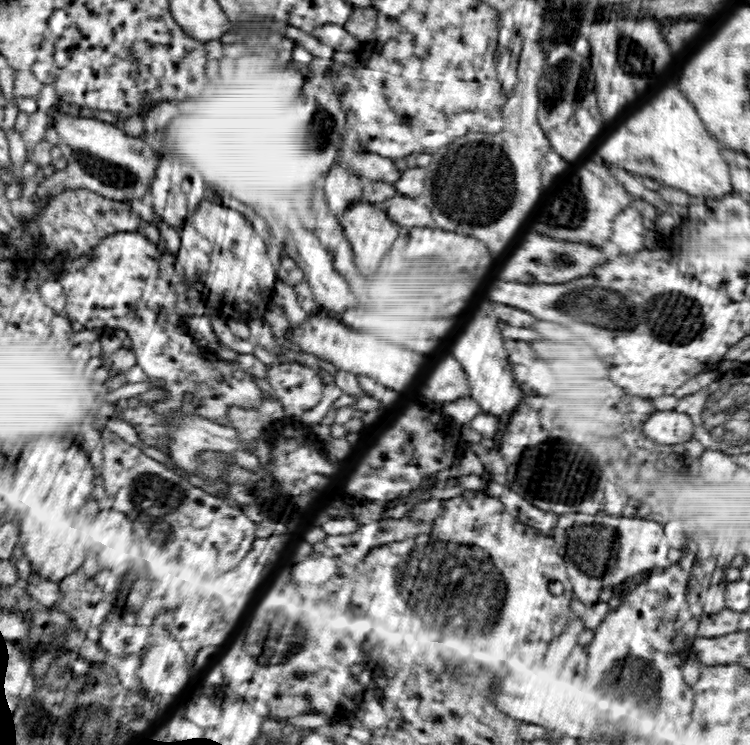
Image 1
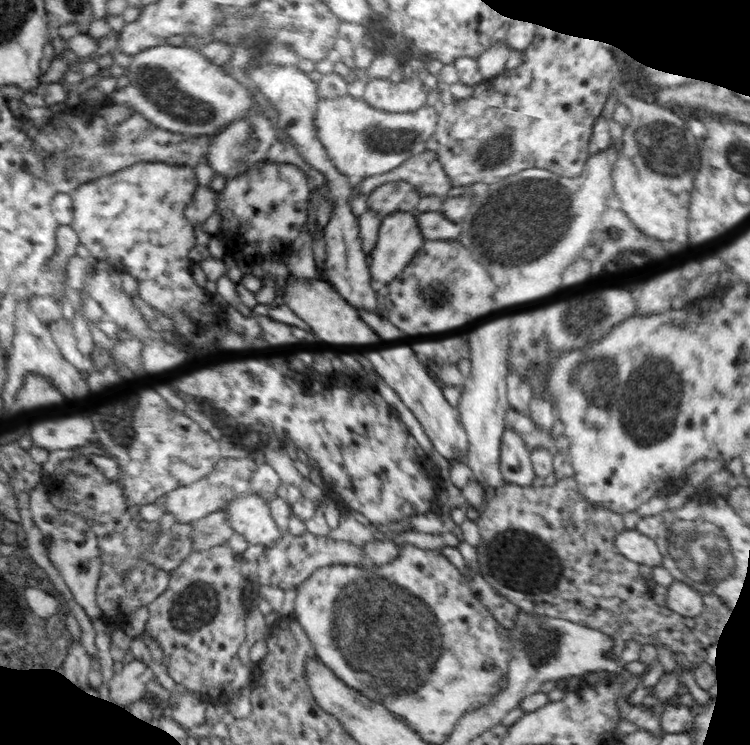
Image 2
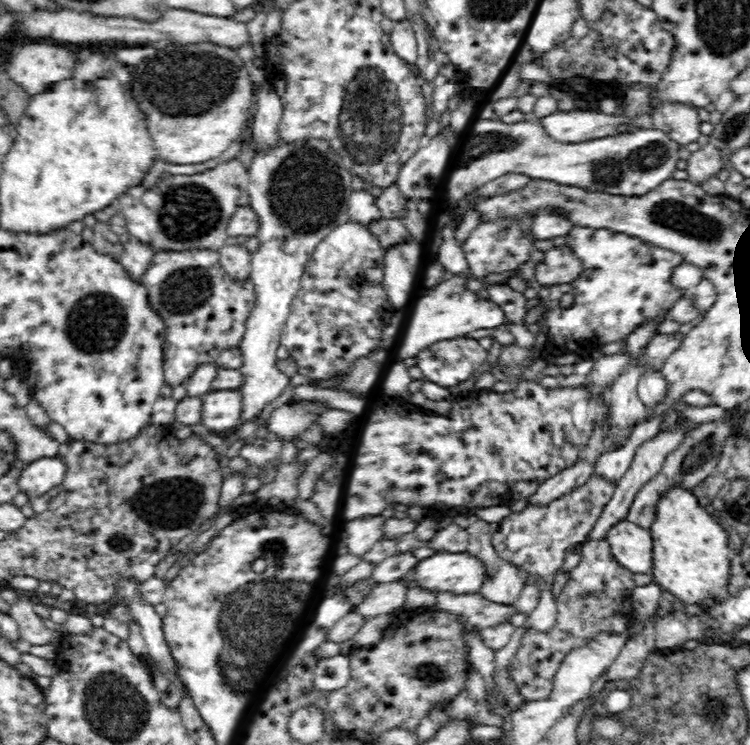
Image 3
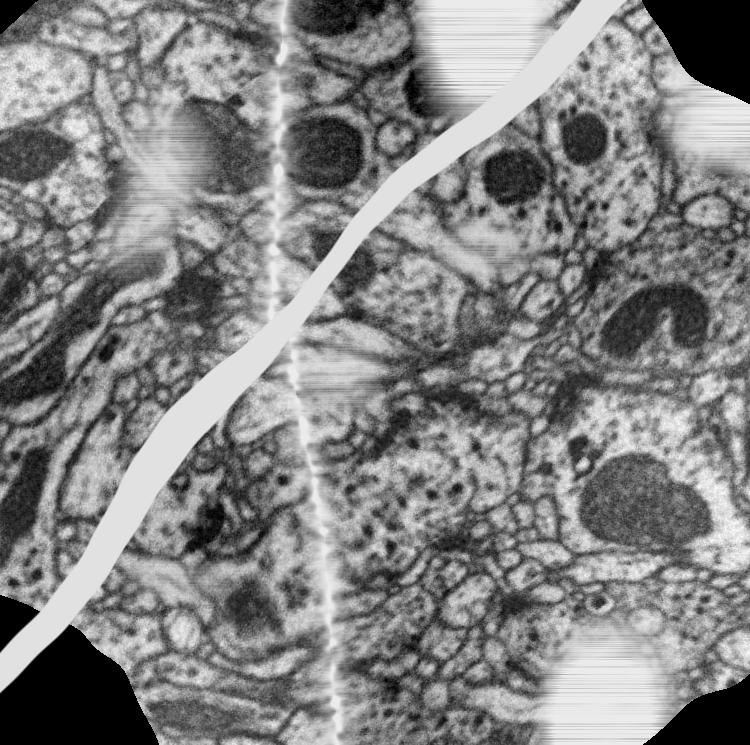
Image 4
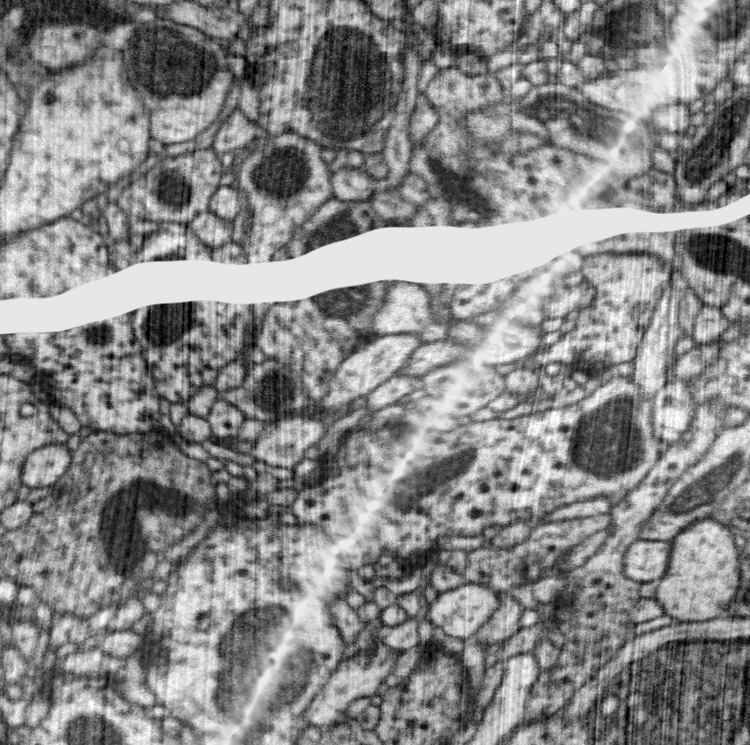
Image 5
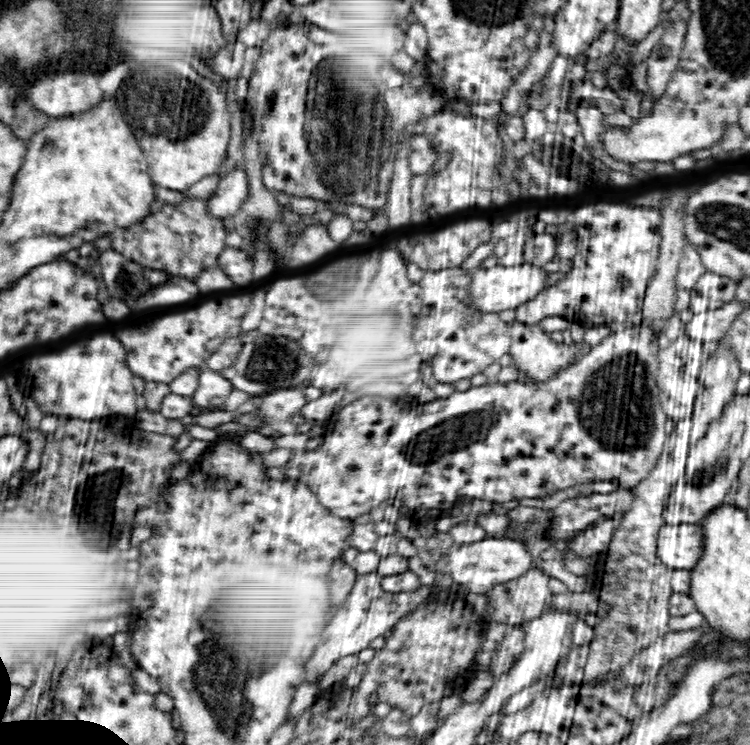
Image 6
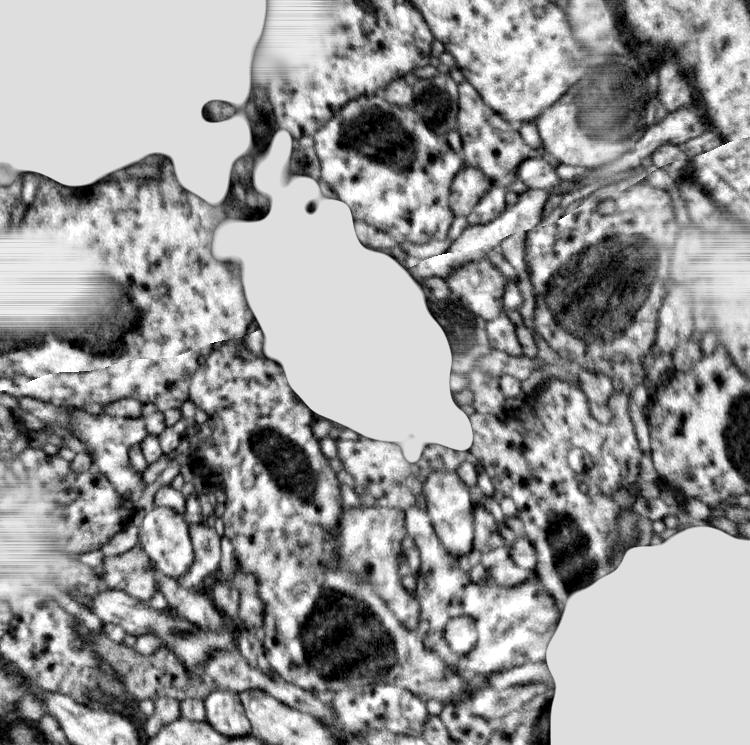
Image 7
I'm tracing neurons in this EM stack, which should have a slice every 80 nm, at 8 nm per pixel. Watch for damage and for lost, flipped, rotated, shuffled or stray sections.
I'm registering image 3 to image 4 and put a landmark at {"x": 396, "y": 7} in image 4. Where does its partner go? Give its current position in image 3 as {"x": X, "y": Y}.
{"x": 151, "y": 131}

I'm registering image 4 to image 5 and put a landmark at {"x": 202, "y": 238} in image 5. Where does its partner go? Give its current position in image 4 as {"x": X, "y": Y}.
{"x": 462, "y": 176}

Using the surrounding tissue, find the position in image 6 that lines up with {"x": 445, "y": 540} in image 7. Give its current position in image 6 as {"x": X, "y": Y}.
{"x": 539, "y": 294}

